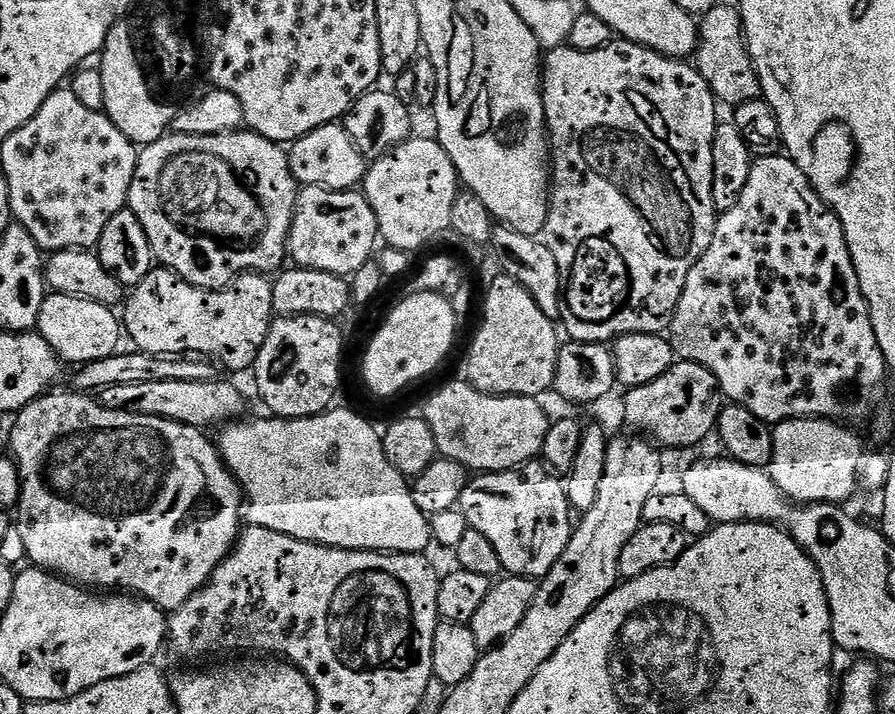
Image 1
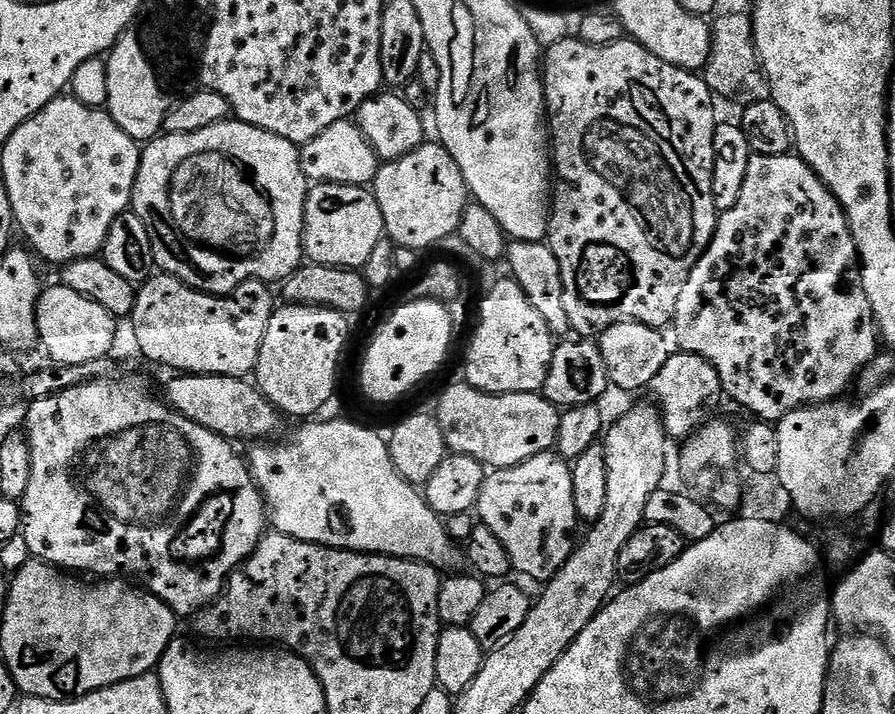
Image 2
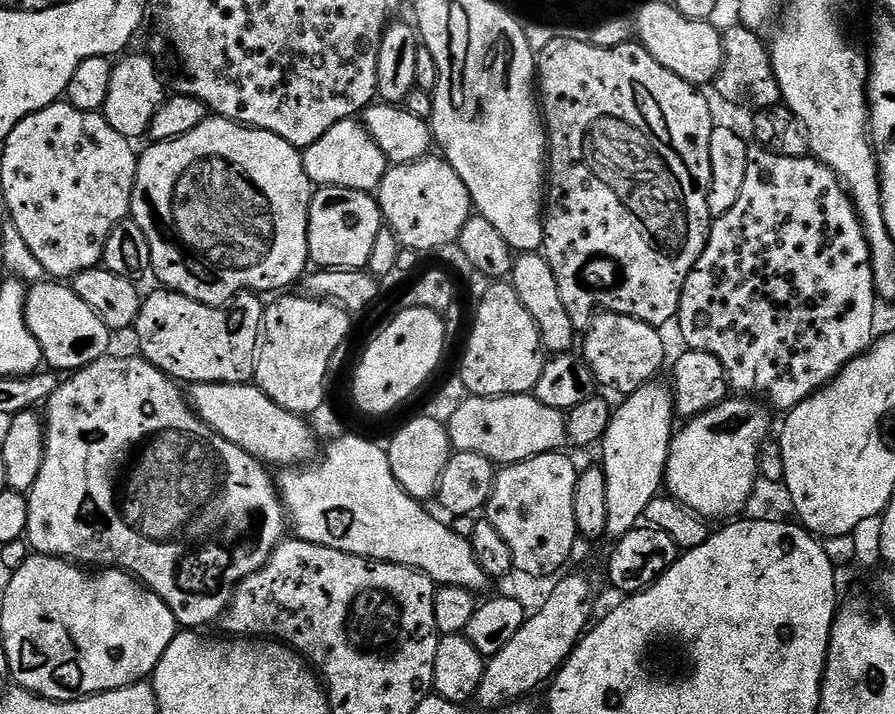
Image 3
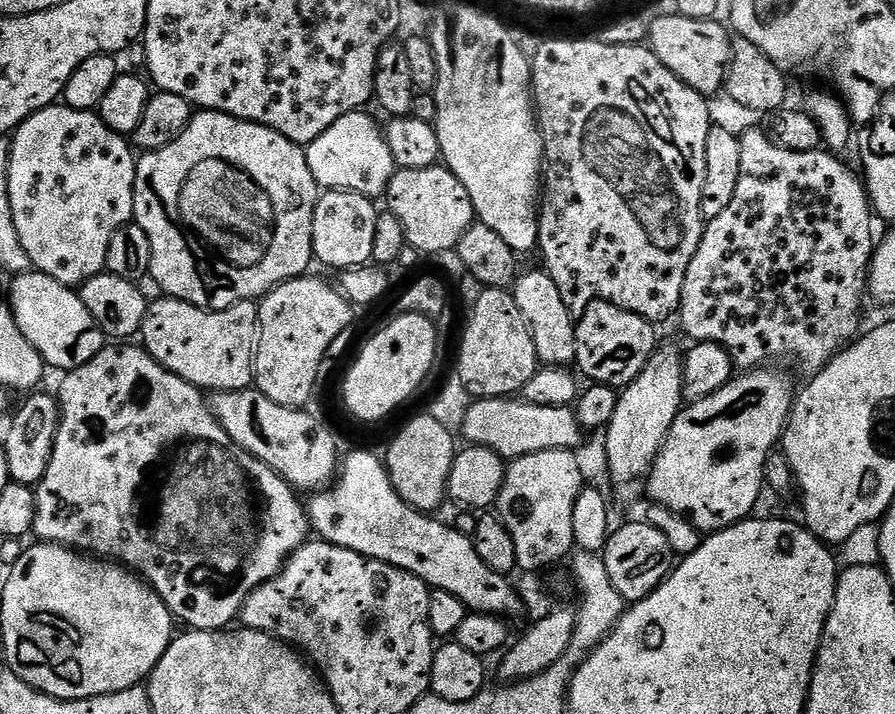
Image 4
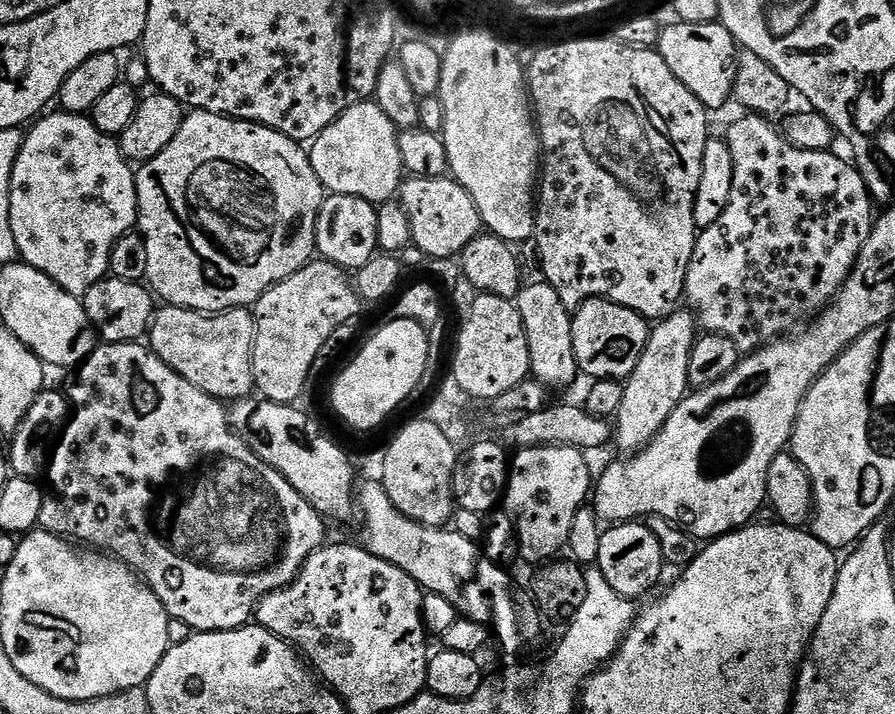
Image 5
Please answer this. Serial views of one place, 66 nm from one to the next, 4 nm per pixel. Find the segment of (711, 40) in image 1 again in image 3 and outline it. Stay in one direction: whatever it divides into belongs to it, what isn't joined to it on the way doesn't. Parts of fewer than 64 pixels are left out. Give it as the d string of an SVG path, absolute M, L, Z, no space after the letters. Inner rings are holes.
M741 23L722 32L723 60L714 81L714 89L726 103L751 110L773 108L775 104L781 103L769 45L765 41L763 44L756 36L759 35L753 29Z

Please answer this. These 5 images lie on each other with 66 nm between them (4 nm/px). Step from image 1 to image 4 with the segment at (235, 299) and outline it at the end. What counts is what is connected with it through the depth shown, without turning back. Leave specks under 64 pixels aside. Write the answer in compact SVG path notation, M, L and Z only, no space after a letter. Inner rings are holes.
M171 298L153 299L148 305L148 314L144 318L142 329L142 347L150 353L166 370L178 378L190 382L194 387L207 390L212 394L222 392L243 392L254 384L254 357L258 335L258 308L253 301L244 300L226 310L212 312L208 308L199 308L181 300Z

